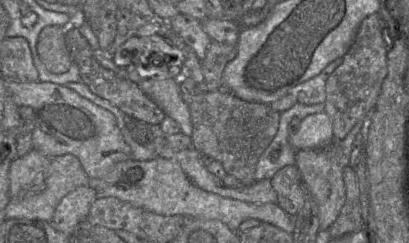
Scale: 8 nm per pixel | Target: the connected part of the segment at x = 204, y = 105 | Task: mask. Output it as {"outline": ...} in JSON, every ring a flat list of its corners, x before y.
{"outline":[[180,87,180,94,190,110,191,147,201,155,220,162,227,175,245,186,255,183,258,160,278,131,281,113,272,110,268,104,245,102,228,90,191,95,184,87]]}

